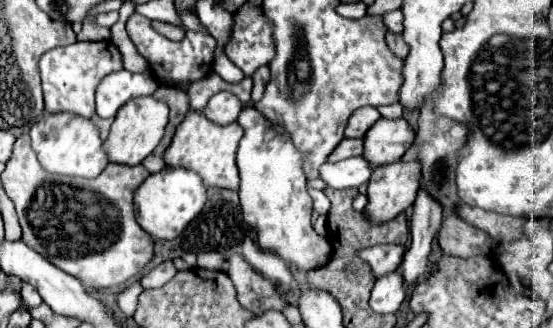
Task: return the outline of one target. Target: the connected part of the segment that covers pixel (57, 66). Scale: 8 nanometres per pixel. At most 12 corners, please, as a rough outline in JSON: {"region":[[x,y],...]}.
{"region":[[111,40],[39,60],[45,110],[95,114],[95,88],[123,68]]}

